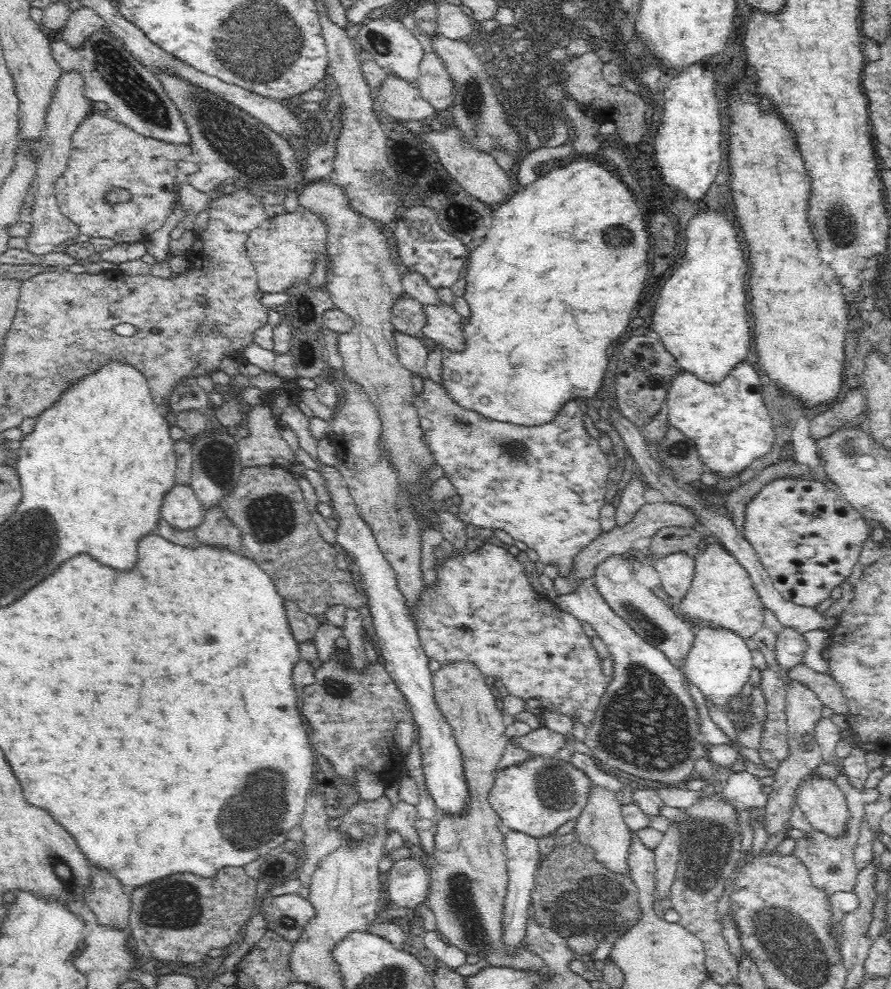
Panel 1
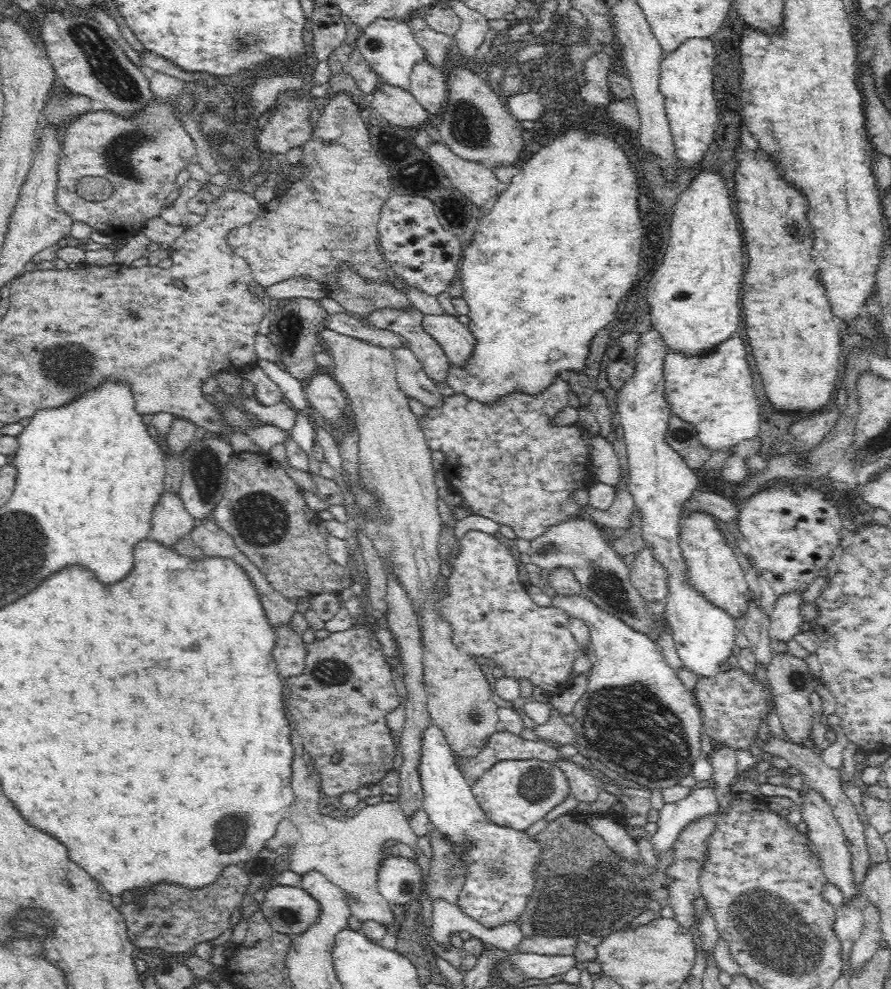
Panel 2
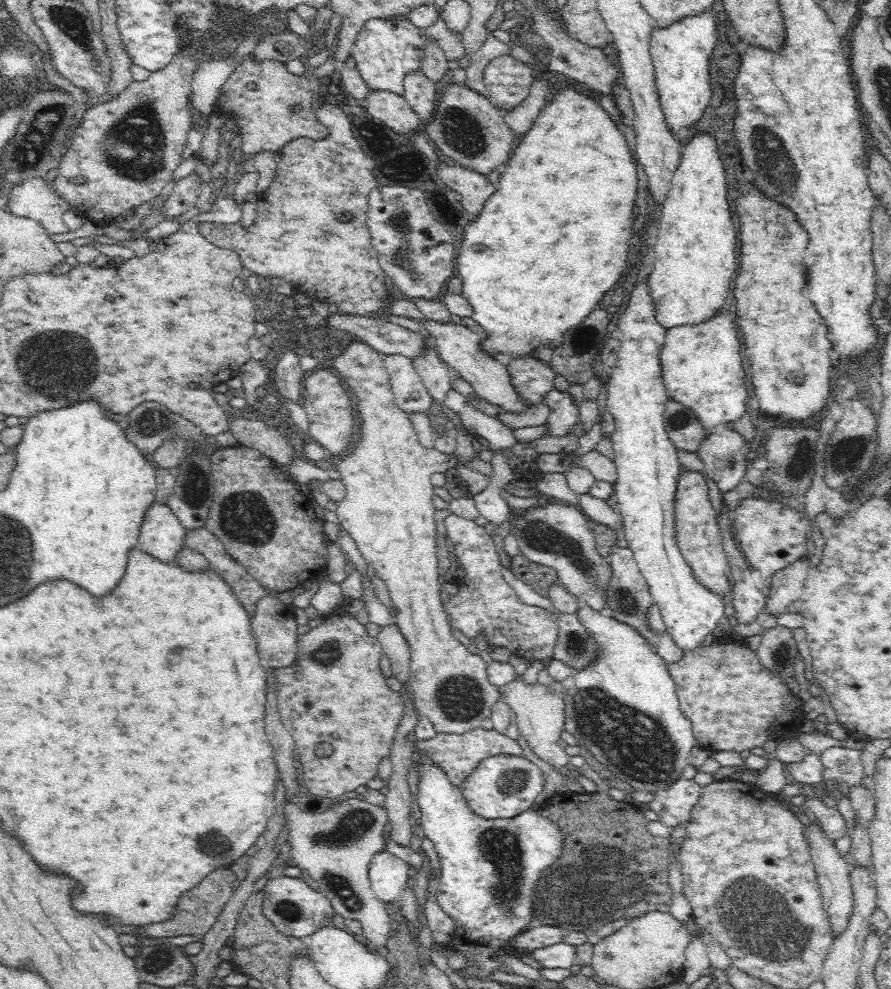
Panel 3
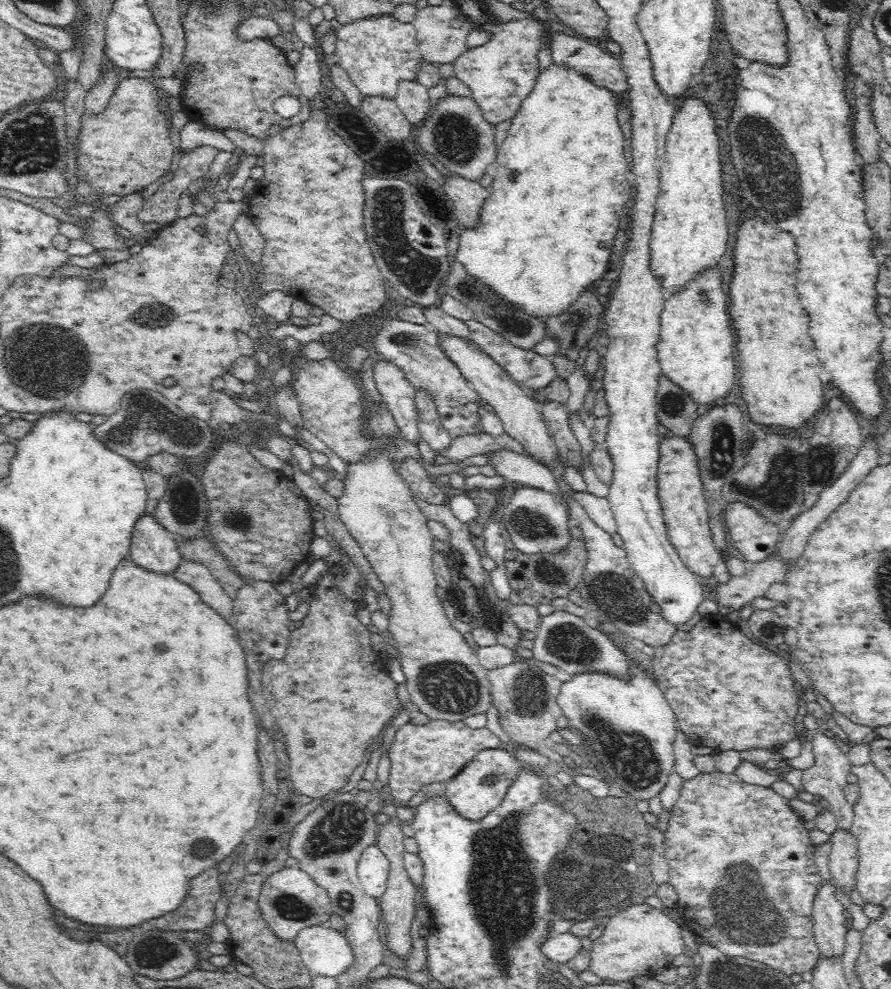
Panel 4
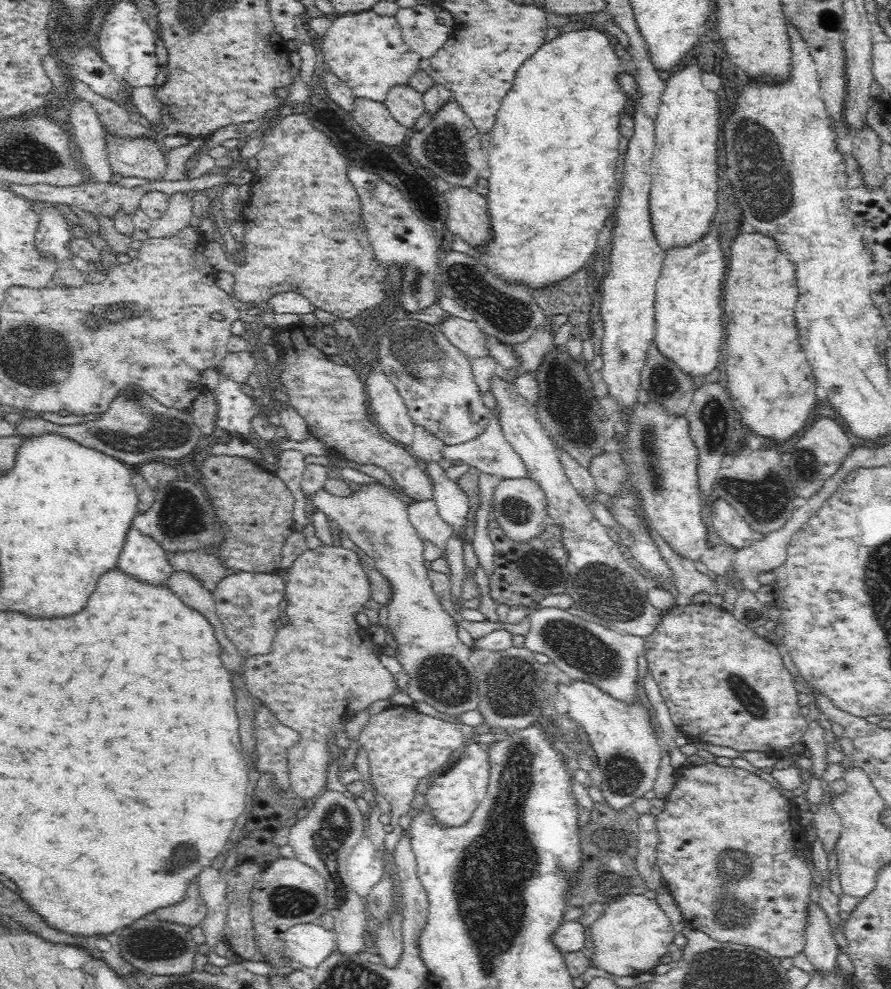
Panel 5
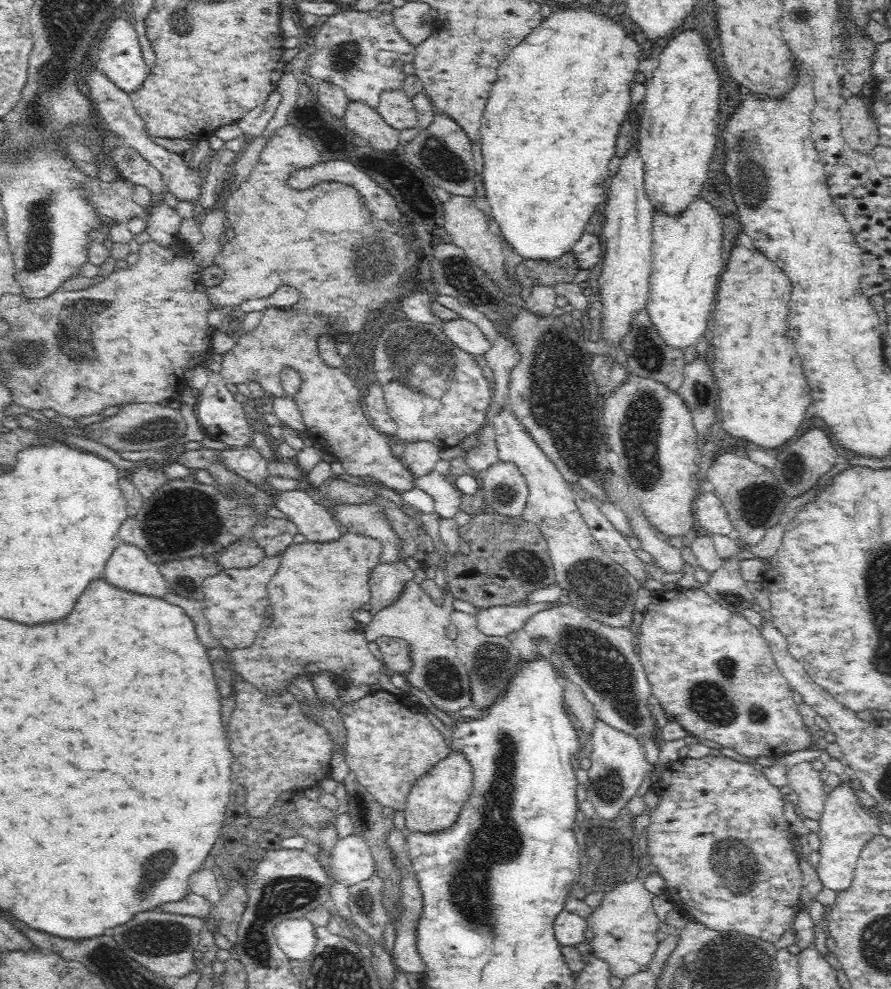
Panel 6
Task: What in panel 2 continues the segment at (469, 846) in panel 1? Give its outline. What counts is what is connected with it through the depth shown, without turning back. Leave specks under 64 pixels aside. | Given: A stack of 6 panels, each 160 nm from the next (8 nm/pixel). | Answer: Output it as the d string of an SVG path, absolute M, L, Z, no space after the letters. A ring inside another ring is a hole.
M325 328L320 332L328 336L326 344L327 352L333 358L333 378L349 399L349 412L352 414L353 422L356 422L356 432L358 432L357 486L371 496L373 499L371 510L375 508L375 513L368 511L366 507L358 510L357 528L364 532L364 536L370 540L374 550L379 552L378 556L384 568L388 568L386 574L400 584L400 589L404 589L412 605L412 611L418 617L416 621L418 621L418 630L421 634L420 643L424 650L423 683L424 690L426 690L428 715L432 718L432 723L443 732L453 752L469 757L485 743L489 734L495 731L495 726L499 722L496 702L500 702L500 698L492 698L488 674L484 674L484 664L455 647L452 627L442 618L440 608L438 608L438 602L442 599L436 590L441 560L438 556L440 552L438 540L443 522L436 506L439 496L434 478L438 471L432 464L432 449L424 438L418 418L410 410L408 400L402 395L397 383L395 358L391 350L334 332L332 329ZM431 833L432 857L428 885L424 889L426 899L440 897L455 904L455 894L463 881L463 868L455 854L461 848L449 844L441 834Z

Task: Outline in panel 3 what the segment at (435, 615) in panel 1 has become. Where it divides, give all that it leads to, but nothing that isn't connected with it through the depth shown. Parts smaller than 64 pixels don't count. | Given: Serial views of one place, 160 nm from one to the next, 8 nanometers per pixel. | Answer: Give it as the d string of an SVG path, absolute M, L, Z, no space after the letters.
M445 509L445 513L441 516L444 518L444 526L446 526L445 536L452 542L458 557L458 568L463 571L463 578L457 580L459 592L449 600L445 601L444 611L448 616L451 628L460 630L467 638L473 641L478 634L484 634L490 644L495 646L503 646L509 651L519 656L527 663L530 661L546 662L552 660L552 646L556 642L556 618L557 612L552 612L538 606L524 604L519 596L509 586L502 576L502 564L498 557L495 544L491 536L486 533L485 528L480 527L472 520L456 516L455 513Z

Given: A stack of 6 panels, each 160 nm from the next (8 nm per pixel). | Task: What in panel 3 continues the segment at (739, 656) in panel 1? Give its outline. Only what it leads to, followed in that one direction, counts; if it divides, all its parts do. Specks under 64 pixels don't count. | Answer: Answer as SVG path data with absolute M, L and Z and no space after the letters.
M640 276L630 288L630 298L626 300L624 312L616 318L616 337L620 340L620 350L616 354L616 362L610 370L610 380L605 385L607 412L614 417L614 432L612 432L612 450L614 450L615 467L617 470L614 484L613 502L621 514L623 530L621 537L628 542L632 551L633 561L642 577L648 583L648 589L653 599L653 605L658 607L663 619L665 630L681 647L696 648L709 638L716 638L720 620L723 618L724 602L720 595L711 592L694 577L691 567L682 556L677 545L673 529L673 492L675 480L679 475L681 465L678 461L678 451L667 435L664 424L665 404L669 398L666 385L663 383L661 360L659 352L664 344L667 328L656 317L656 303L648 290L648 278Z

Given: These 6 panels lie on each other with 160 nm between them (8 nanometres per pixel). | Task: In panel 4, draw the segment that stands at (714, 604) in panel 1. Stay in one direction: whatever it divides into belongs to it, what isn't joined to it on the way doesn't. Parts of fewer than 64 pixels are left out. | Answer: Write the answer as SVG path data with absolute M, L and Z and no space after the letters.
M674 433L658 436L655 481L670 544L694 574L699 574L704 580L712 577L720 552L711 535L697 454L688 436Z

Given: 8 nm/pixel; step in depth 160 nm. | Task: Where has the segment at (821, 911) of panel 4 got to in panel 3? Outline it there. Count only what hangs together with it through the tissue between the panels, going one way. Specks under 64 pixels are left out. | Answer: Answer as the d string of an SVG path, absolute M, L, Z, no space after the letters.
M809 823L806 826L811 858L814 860L817 881L821 890L821 908L827 916L827 923L830 927L829 934L835 938L846 930L853 907L852 889L847 879L848 863L845 856L840 855L836 849L834 840L829 839L824 833L820 823Z

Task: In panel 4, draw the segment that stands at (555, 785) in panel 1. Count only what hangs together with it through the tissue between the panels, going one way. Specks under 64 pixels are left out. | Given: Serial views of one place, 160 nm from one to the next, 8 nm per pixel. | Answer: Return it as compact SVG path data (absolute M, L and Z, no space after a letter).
M484 747L479 750L453 777L445 782L443 797L456 817L476 822L501 803L512 775L521 765L510 749Z

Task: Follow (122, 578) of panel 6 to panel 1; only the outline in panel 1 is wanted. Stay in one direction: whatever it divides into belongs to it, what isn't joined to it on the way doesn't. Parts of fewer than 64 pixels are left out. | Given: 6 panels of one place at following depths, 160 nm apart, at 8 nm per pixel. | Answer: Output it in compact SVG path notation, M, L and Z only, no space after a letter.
M175 484L161 504L161 520L176 530L196 528L204 518L205 509L199 505L189 485Z

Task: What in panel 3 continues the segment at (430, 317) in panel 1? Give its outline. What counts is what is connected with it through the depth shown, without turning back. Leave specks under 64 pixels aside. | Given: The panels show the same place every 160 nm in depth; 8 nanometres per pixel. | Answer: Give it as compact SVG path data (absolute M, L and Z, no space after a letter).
M425 319L421 322L423 328L428 330L433 336L435 350L450 366L451 370L461 378L464 378L476 392L478 398L486 401L488 404L493 404L501 410L505 410L510 414L522 414L528 410L528 401L521 396L521 392L516 389L510 372L508 372L506 361L484 349L484 342L481 334L476 333L465 326L456 324L440 324L432 320Z

